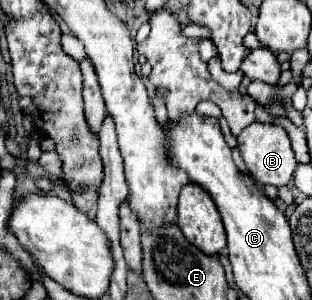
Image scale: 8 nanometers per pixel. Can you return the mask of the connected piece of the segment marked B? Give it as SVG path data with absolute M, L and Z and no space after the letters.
M252 123L252 125L248 125L238 135L238 151L240 151L246 167L252 171L252 177L258 183L274 185L274 187L282 187L282 185L290 183L294 169L296 169L296 159L294 159L292 147L290 147L290 137L280 125L276 125L276 123Z

